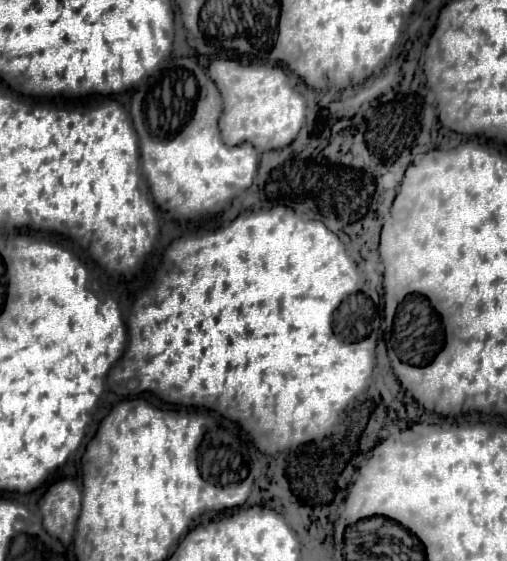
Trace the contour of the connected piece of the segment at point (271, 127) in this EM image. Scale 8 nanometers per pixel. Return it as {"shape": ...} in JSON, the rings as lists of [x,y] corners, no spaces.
{"shape":[[[213,58],[207,72],[223,96],[219,130],[229,146],[249,142],[259,152],[265,152],[289,146],[295,140],[305,122],[305,100],[293,90],[283,68]]]}

